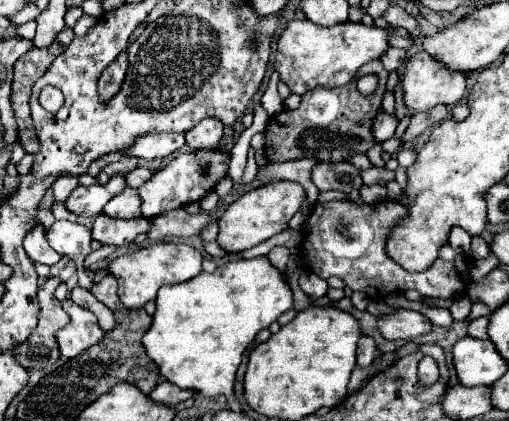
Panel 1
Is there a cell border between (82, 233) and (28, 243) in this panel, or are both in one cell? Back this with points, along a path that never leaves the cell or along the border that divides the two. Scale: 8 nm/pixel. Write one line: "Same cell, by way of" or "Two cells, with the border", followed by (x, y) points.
Two cells, with the border (46, 230), (48, 243), (51, 245), (51, 248), (53, 248), (53, 250), (56, 250), (62, 257)

